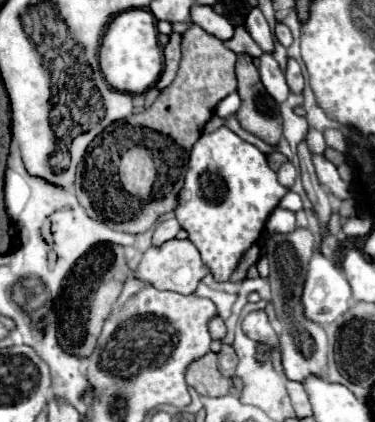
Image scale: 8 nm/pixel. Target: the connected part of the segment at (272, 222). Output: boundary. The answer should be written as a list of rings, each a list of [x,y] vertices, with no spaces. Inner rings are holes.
[[[277,207],[277,209],[269,215],[265,229],[267,229],[271,235],[273,235],[273,233],[291,233],[291,231],[295,231],[295,213]]]

